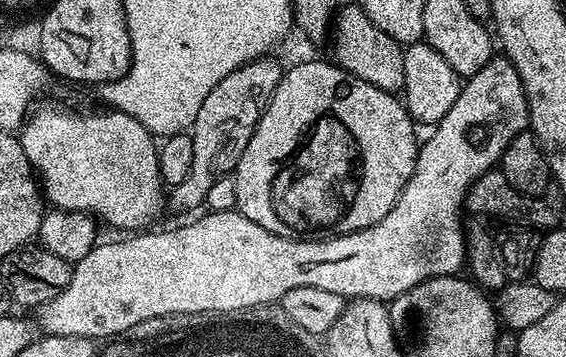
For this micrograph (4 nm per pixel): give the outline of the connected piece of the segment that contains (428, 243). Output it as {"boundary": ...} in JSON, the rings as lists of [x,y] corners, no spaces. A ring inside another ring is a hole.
{"boundary":[[[494,55],[486,63],[486,67],[482,67],[482,71],[478,71],[473,77],[467,78],[459,86],[456,98],[451,98],[450,104],[444,110],[444,116],[437,120],[434,128],[431,130],[432,138],[428,142],[419,146],[416,155],[416,166],[410,175],[410,179],[406,183],[406,187],[402,191],[402,195],[394,203],[394,207],[390,207],[386,219],[378,219],[378,223],[374,223],[365,229],[359,229],[353,233],[342,233],[334,237],[326,237],[323,241],[295,241],[289,237],[279,237],[270,231],[266,231],[266,227],[258,227],[258,223],[254,223],[250,219],[246,219],[238,211],[231,213],[213,213],[205,212],[205,217],[200,217],[197,221],[192,221],[189,225],[180,225],[177,229],[164,229],[161,233],[152,233],[156,231],[140,231],[135,235],[124,235],[121,241],[108,241],[105,245],[101,243],[93,244],[92,250],[86,254],[83,259],[75,262],[72,270],[72,278],[68,286],[58,294],[50,303],[39,306],[40,325],[44,328],[43,332],[49,337],[61,337],[62,335],[74,335],[75,337],[90,337],[99,339],[113,339],[119,336],[120,333],[126,331],[127,328],[134,327],[146,319],[154,319],[158,316],[171,316],[172,313],[222,313],[234,312],[237,309],[254,308],[256,305],[270,305],[279,302],[282,295],[286,295],[286,291],[294,291],[294,287],[322,287],[322,291],[334,291],[334,295],[345,299],[355,299],[358,297],[369,297],[375,301],[383,301],[391,303],[397,297],[401,297],[406,291],[410,291],[414,287],[418,287],[418,283],[428,281],[431,277],[451,277],[459,274],[466,265],[466,225],[465,222],[460,222],[460,212],[463,214],[466,209],[468,200],[468,188],[477,181],[482,175],[486,175],[492,169],[497,168],[501,164],[504,157],[504,152],[510,147],[512,140],[525,132],[529,128],[528,123],[528,100],[526,99],[526,91],[522,87],[522,79],[518,75],[518,71],[512,66],[507,57],[503,55]]]}

